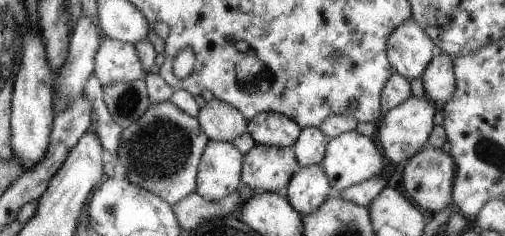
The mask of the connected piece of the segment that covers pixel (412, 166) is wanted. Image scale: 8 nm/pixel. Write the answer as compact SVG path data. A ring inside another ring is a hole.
M426 146L404 163L399 180L402 182L405 193L408 193L424 211L435 214L444 209L446 205L452 204L455 163L448 152L444 152L442 148Z

